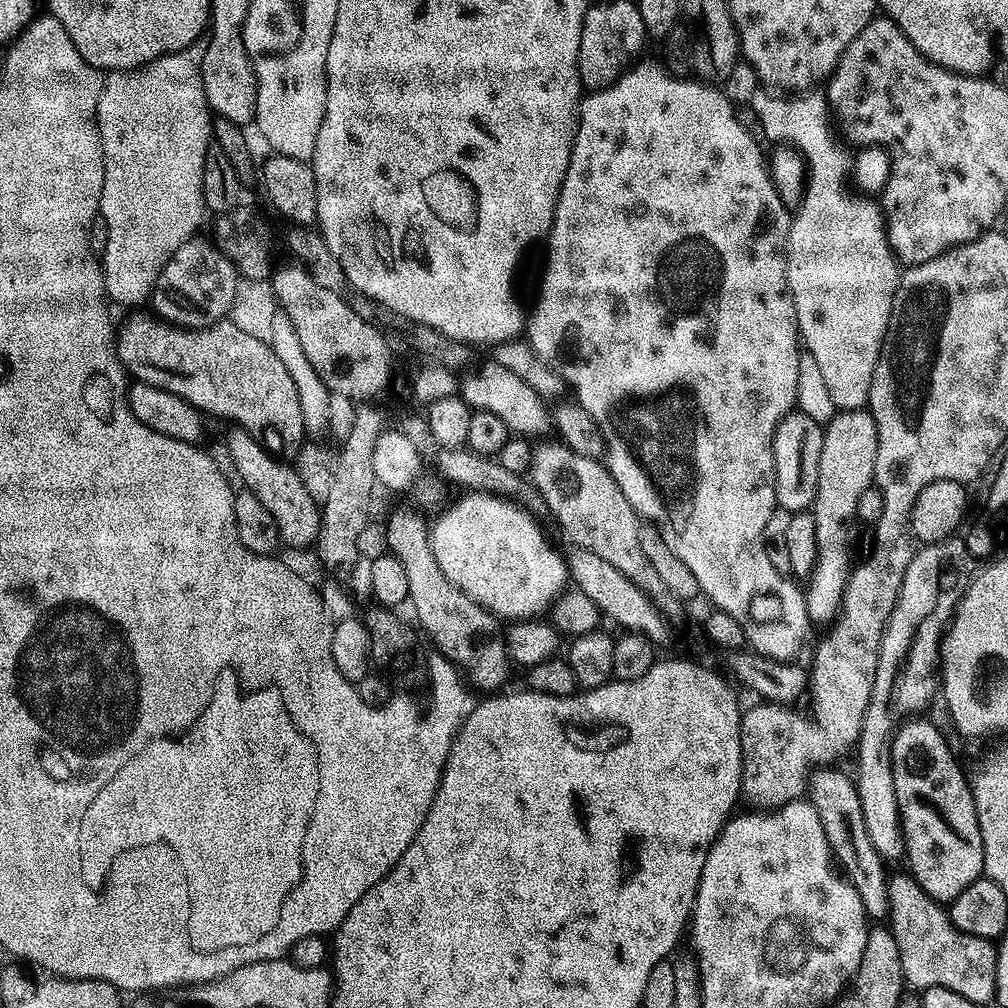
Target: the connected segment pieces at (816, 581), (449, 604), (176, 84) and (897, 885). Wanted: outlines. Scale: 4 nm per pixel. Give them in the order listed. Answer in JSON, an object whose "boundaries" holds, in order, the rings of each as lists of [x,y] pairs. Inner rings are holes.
{"boundaries":[[[[867,410],[855,412],[837,411],[831,421],[824,428],[824,441],[822,442],[822,458],[818,462],[818,490],[816,500],[810,509],[812,517],[816,520],[816,564],[812,567],[812,575],[807,577],[804,601],[808,611],[808,619],[813,625],[824,624],[828,626],[835,621],[842,611],[844,602],[844,588],[848,585],[850,563],[848,564],[848,532],[844,524],[853,522],[858,510],[858,500],[866,489],[874,484],[874,462],[878,454],[878,430]]],[[[396,512],[386,520],[386,527],[388,552],[396,556],[406,570],[406,579],[410,585],[408,600],[416,611],[415,623],[422,632],[424,627],[425,634],[436,643],[435,651],[456,665],[463,679],[473,689],[499,689],[496,687],[507,678],[510,665],[506,632],[501,621],[465,592],[458,590],[458,586],[454,586],[454,582],[442,574],[442,566],[438,566],[438,558],[434,558],[429,521],[424,521],[412,512]]],[[[197,42],[186,46],[182,50],[172,52],[168,56],[160,56],[154,62],[149,64],[143,64],[140,68],[132,68],[128,71],[109,71],[104,76],[104,85],[102,86],[102,94],[98,98],[98,106],[96,107],[96,125],[100,131],[100,141],[102,142],[102,158],[104,159],[104,181],[102,182],[102,198],[100,199],[100,211],[99,216],[106,218],[106,230],[110,230],[110,238],[106,238],[106,250],[102,254],[102,267],[104,270],[104,289],[108,291],[109,301],[113,305],[116,304],[136,304],[132,306],[140,306],[140,304],[149,299],[152,295],[152,287],[158,282],[158,278],[162,274],[162,270],[166,266],[166,262],[170,262],[170,258],[174,254],[176,248],[180,248],[183,244],[190,239],[190,234],[197,231],[196,228],[203,222],[204,216],[206,217],[206,209],[204,206],[204,195],[202,194],[202,166],[206,162],[206,150],[209,144],[213,143],[214,137],[212,135],[212,125],[214,123],[213,113],[210,111],[208,103],[206,102],[206,94],[204,93],[204,87],[202,86],[202,74],[200,73],[200,67],[202,66],[202,58],[204,57],[204,44]]],[[[893,875],[888,881],[888,907],[890,909],[887,923],[890,925],[894,934],[895,942],[898,945],[899,957],[902,959],[902,970],[905,981],[912,987],[918,987],[918,990],[925,988],[945,988],[946,990],[954,990],[958,994],[962,994],[962,998],[966,998],[973,1006],[980,1004],[992,1004],[996,999],[996,949],[997,945],[990,940],[984,940],[981,936],[972,936],[969,934],[961,934],[952,924],[952,920],[948,916],[947,911],[937,901],[930,898],[930,894],[926,894],[926,890],[922,890],[922,886],[918,886],[918,882],[913,880],[911,875],[904,876]]]]}

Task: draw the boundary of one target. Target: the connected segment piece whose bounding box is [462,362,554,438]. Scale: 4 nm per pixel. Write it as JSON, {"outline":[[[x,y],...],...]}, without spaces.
{"outline":[[[489,362],[484,366],[482,364],[476,371],[463,377],[462,399],[475,411],[498,414],[498,418],[506,422],[509,433],[520,438],[547,437],[544,435],[550,432],[554,424],[546,400],[518,378],[517,374],[512,374],[506,367],[495,362]]]}

